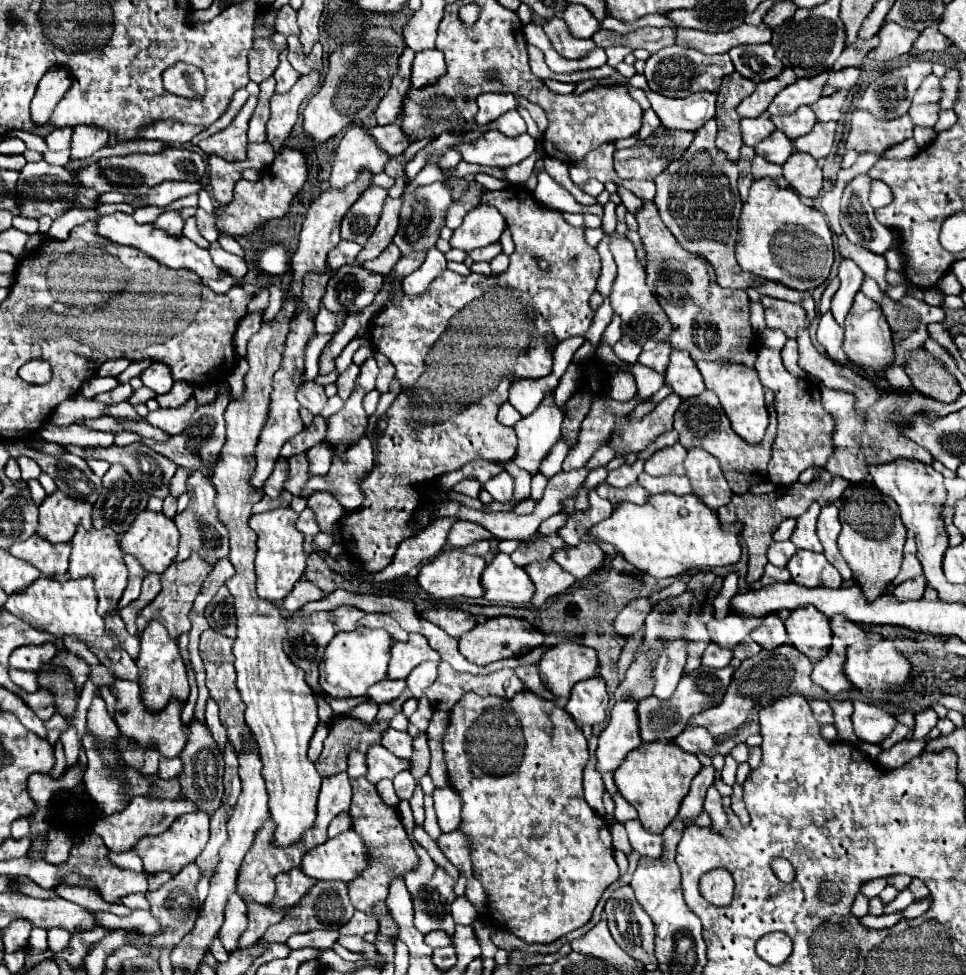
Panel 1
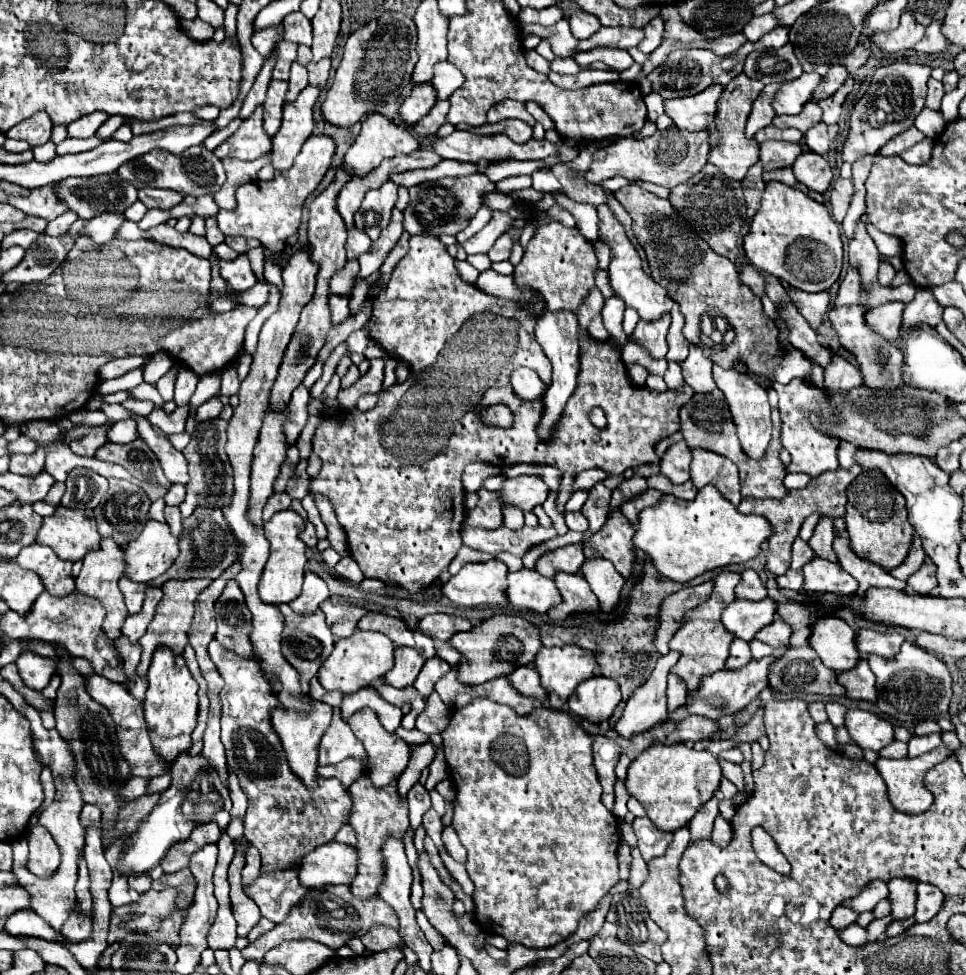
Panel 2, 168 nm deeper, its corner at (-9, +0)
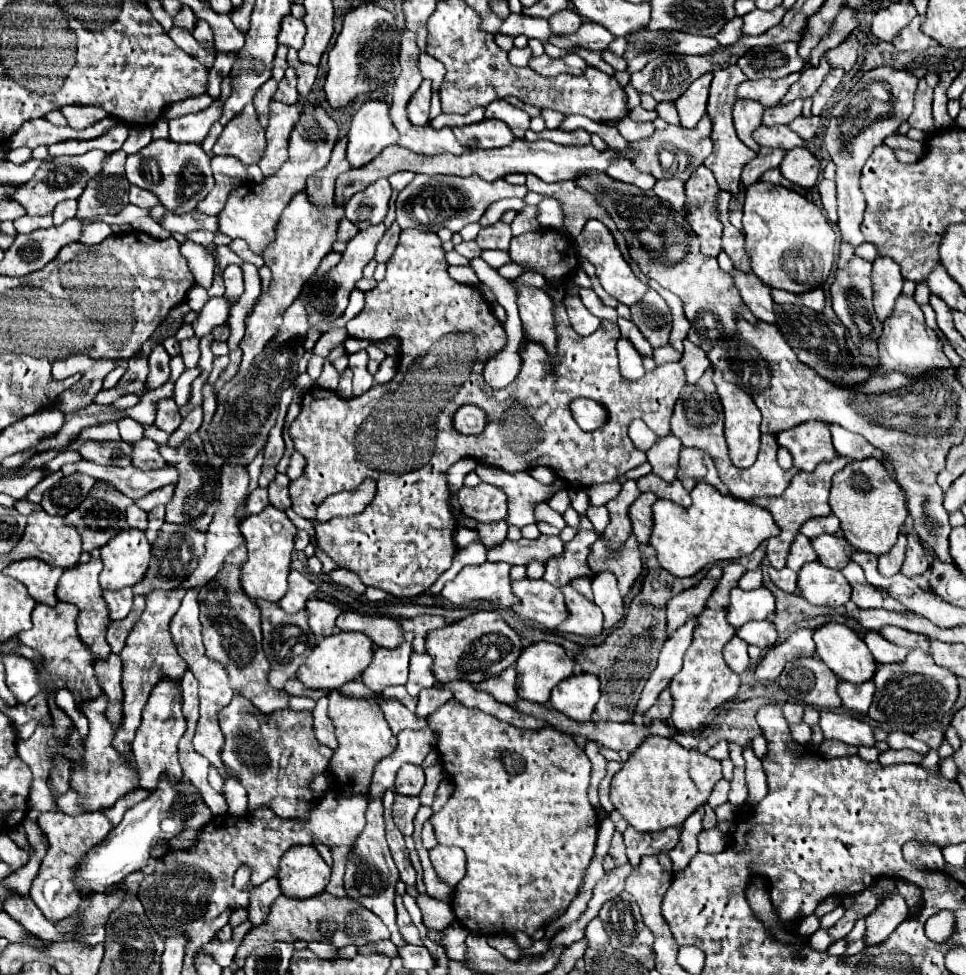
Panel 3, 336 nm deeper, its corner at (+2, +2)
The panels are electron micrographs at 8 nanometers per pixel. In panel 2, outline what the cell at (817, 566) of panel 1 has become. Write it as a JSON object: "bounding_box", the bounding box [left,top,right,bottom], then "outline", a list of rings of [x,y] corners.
{"bounding_box":[802,557,858,595],"outline":[[[814,557],[802,567],[804,573],[804,591],[808,593],[836,593],[836,595],[854,595],[858,583],[850,577],[838,563],[832,563],[822,557]]]}

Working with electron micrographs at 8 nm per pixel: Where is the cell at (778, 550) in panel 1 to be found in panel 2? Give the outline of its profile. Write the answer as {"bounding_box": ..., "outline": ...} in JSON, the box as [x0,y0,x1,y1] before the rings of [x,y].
{"bounding_box":[792,539,814,569],"outline":[[[796,539],[792,545],[792,569],[802,569],[804,563],[808,563],[814,557],[814,551],[810,551],[810,545],[802,539]]]}

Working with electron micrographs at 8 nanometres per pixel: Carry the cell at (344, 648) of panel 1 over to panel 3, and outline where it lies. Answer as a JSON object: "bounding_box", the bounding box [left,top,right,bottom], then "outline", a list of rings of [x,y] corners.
{"bounding_box":[297,633,373,691],"outline":[[[335,633],[331,637],[321,639],[315,645],[307,661],[297,669],[297,679],[311,689],[323,689],[323,691],[339,689],[345,683],[359,677],[363,669],[367,669],[367,665],[371,663],[371,657],[373,657],[373,645],[369,637],[363,637],[363,633]]]}

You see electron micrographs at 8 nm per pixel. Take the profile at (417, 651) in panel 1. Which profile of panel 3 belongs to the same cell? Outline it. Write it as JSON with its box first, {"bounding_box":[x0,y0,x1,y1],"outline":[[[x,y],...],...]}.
{"bounding_box":[361,633,411,695],"outline":[[[403,633],[403,643],[395,649],[375,649],[373,661],[361,673],[361,681],[373,693],[381,695],[381,691],[389,685],[405,685],[409,673],[409,657],[411,649],[411,633]]]}

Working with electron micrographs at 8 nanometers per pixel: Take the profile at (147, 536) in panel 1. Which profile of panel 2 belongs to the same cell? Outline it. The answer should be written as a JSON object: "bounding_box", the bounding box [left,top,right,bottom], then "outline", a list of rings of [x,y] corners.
{"bounding_box":[124,519,180,583],"outline":[[[148,519],[142,533],[138,535],[138,539],[134,539],[126,547],[124,553],[126,553],[126,575],[130,579],[138,579],[142,583],[148,583],[148,581],[156,579],[158,575],[162,575],[174,563],[174,559],[180,555],[180,547],[178,547],[178,537],[172,535],[168,523]]]}

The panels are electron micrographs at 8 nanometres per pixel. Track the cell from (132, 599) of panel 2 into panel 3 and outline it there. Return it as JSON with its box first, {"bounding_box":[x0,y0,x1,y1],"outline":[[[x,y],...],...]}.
{"bounding_box":[103,589,133,619],"outline":[[[119,589],[119,591],[103,591],[103,599],[109,609],[109,619],[123,619],[131,611],[133,605],[133,591]]]}

